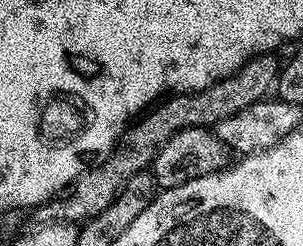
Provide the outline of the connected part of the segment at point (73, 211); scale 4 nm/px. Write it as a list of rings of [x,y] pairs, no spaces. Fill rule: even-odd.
[[[275,54],[255,56],[245,62],[245,66],[229,74],[229,78],[219,80],[205,90],[186,92],[183,96],[169,96],[154,105],[142,119],[128,127],[119,147],[110,156],[102,157],[94,166],[84,170],[66,192],[34,209],[33,216],[39,219],[40,225],[52,222],[78,225],[101,214],[101,210],[108,208],[121,194],[125,182],[129,182],[133,174],[144,171],[152,163],[171,136],[186,128],[210,129],[225,118],[233,118],[233,114],[245,110],[245,106],[253,106],[253,102],[264,99],[270,93],[267,91],[270,88],[272,91],[279,79],[281,60],[277,57]]]

